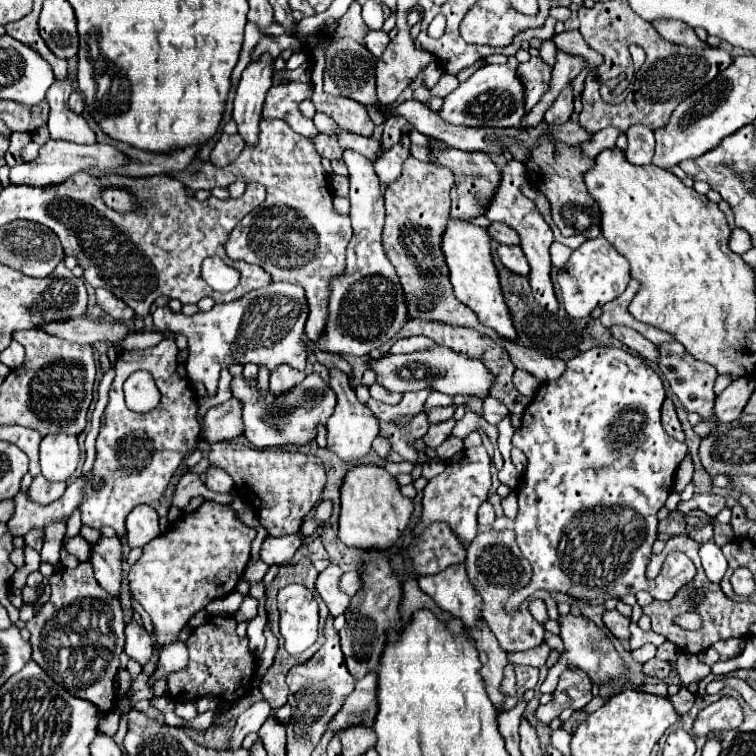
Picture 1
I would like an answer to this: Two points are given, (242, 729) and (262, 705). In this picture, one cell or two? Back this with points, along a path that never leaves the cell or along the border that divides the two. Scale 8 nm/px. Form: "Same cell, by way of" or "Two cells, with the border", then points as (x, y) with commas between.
Same cell, by way of (254, 719)

